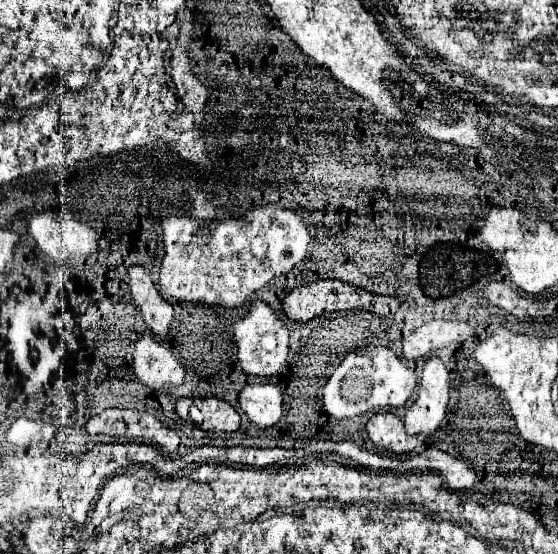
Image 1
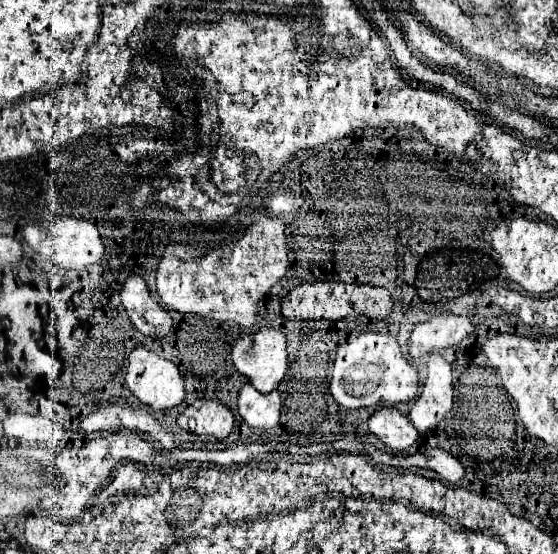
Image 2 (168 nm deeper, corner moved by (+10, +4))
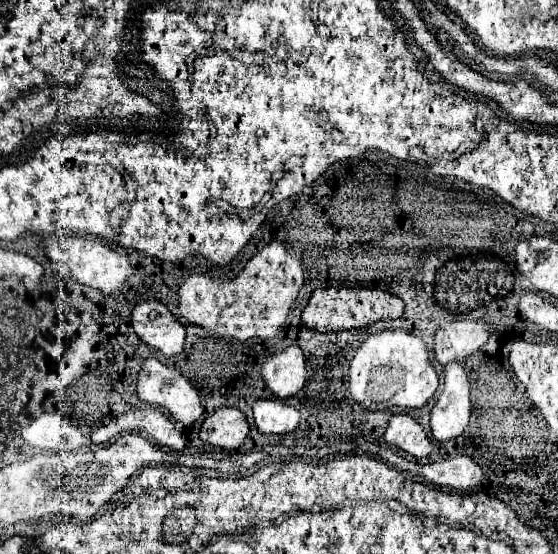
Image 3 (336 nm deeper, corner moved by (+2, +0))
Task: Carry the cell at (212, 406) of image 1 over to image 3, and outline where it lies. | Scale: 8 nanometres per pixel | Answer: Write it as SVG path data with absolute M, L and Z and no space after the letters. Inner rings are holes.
M222 407L204 419L198 435L210 445L224 445L226 449L236 449L242 445L248 431L248 421L240 409Z

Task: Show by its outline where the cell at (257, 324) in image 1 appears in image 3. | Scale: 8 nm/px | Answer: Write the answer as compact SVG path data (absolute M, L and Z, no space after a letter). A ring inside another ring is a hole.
M290 345L280 353L268 355L260 371L262 371L266 387L280 399L298 395L298 391L308 381L304 355L298 345Z

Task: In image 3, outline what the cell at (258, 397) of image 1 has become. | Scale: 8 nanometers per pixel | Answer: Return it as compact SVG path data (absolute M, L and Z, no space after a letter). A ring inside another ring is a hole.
M276 397L258 399L252 411L254 423L262 433L290 433L300 423L300 413Z

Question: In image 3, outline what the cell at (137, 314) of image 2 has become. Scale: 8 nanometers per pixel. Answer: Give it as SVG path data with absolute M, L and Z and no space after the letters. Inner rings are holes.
M158 299L140 301L132 309L132 329L148 345L164 355L178 355L184 347L184 325L174 319Z

